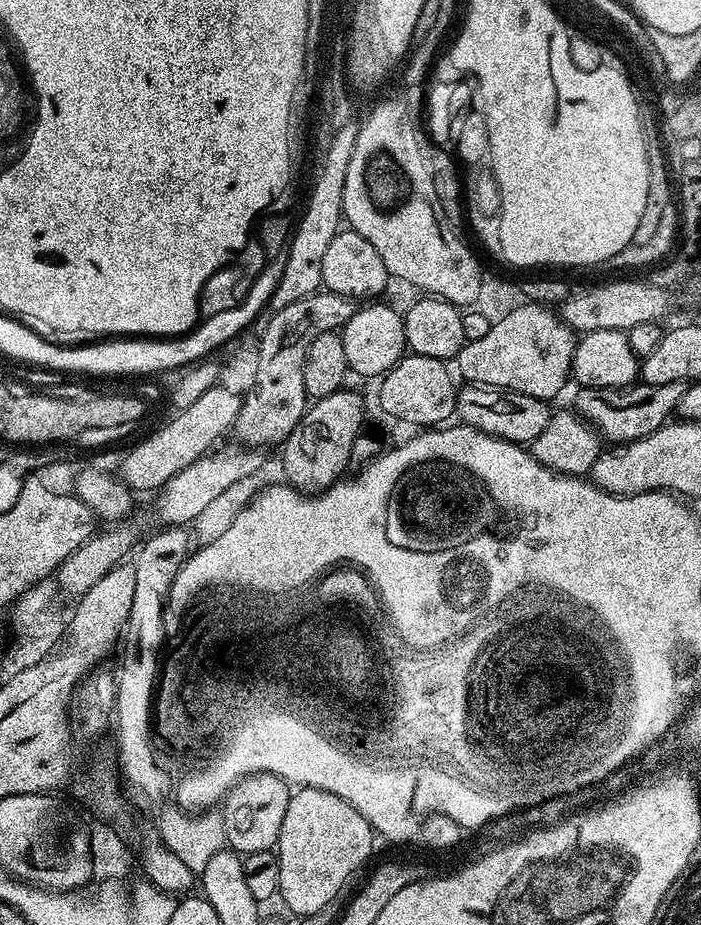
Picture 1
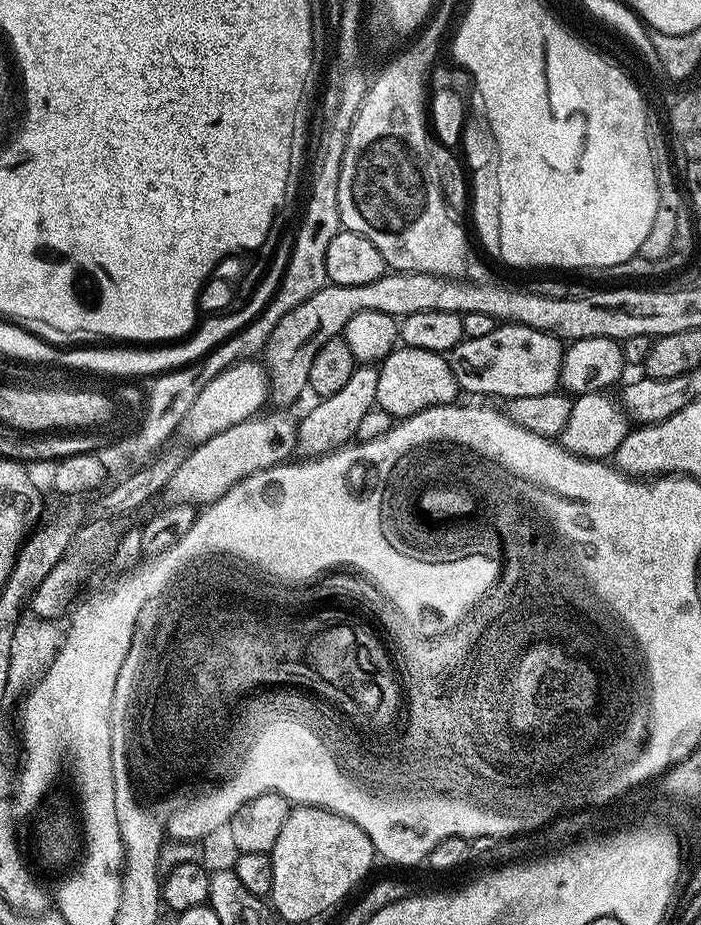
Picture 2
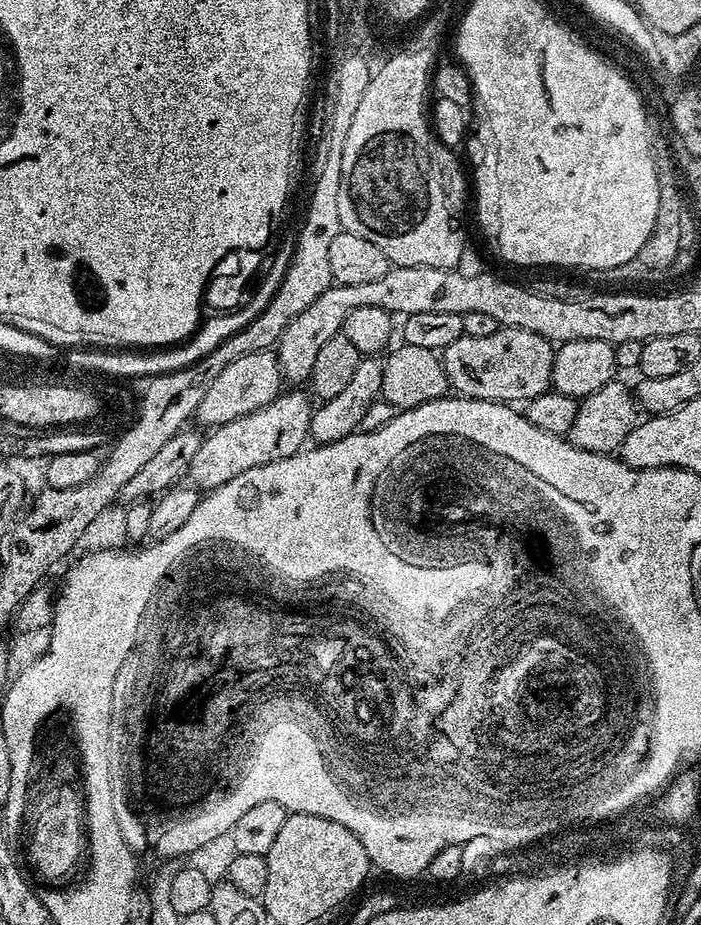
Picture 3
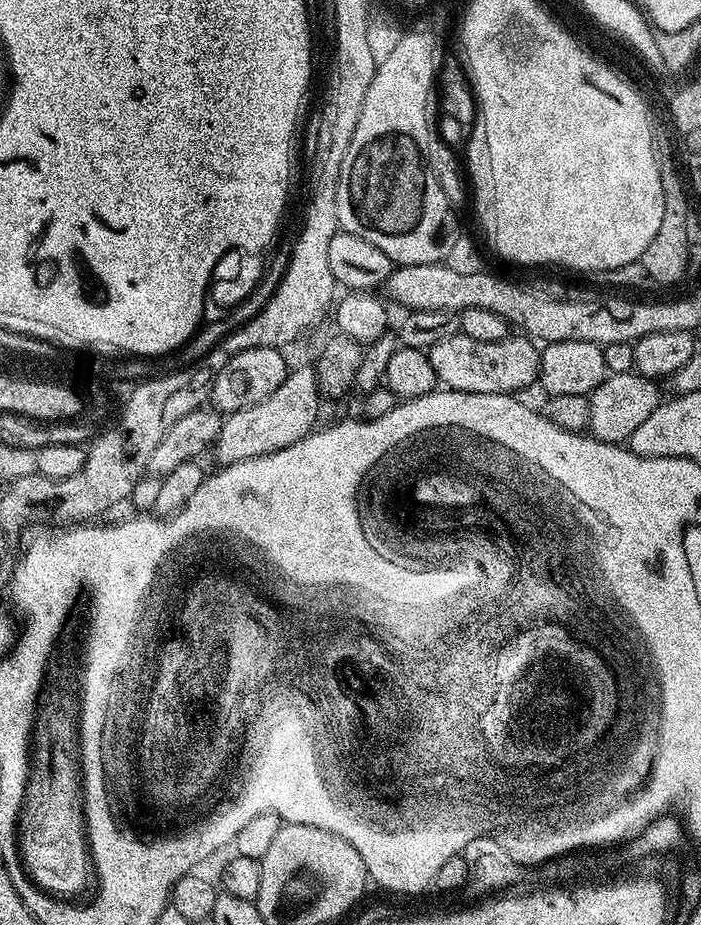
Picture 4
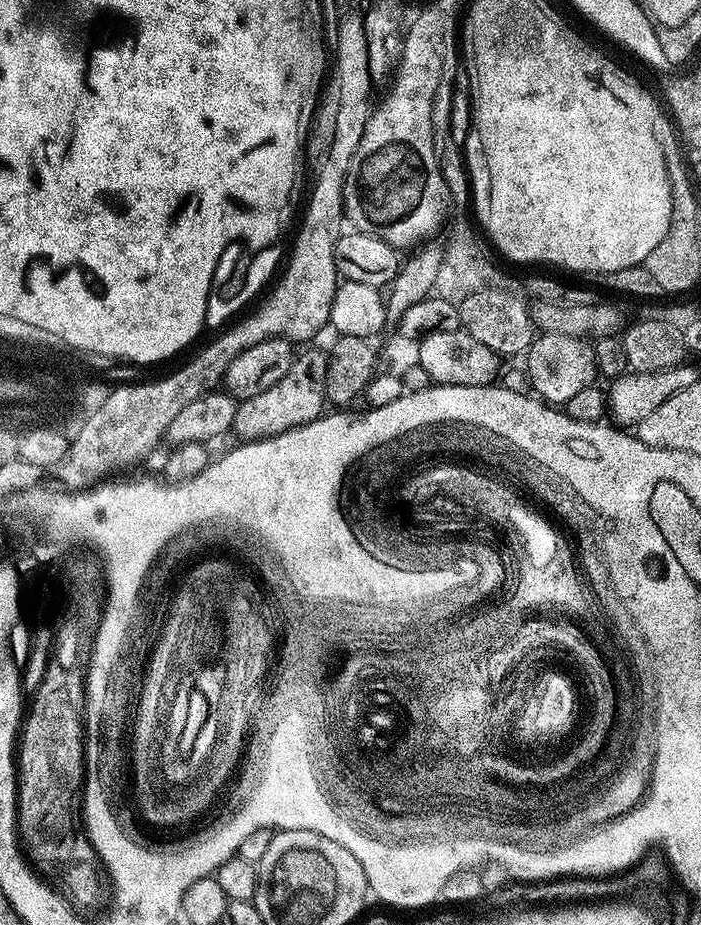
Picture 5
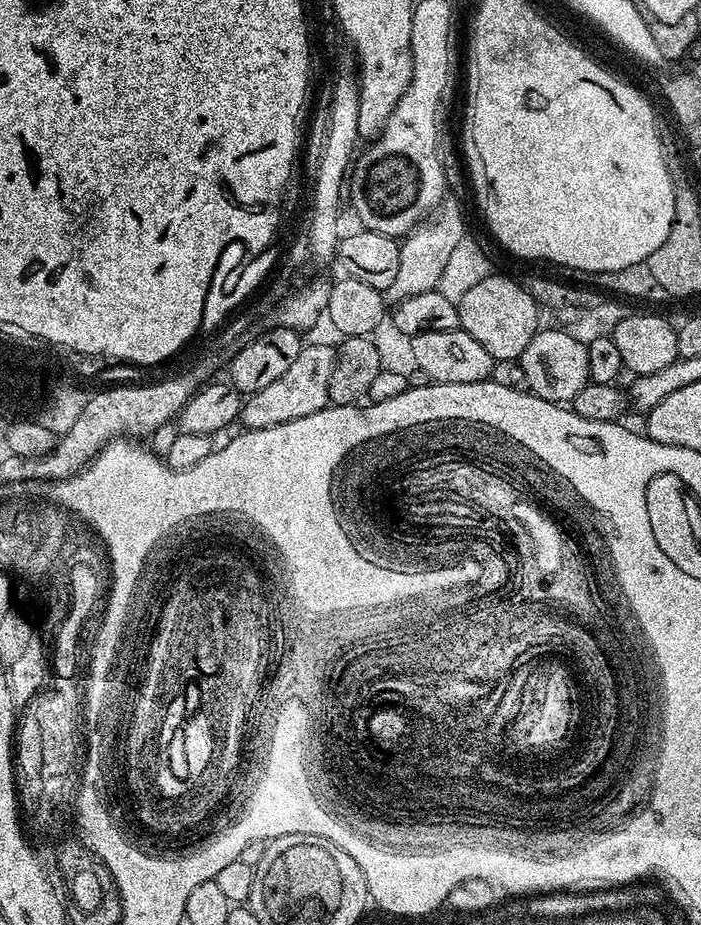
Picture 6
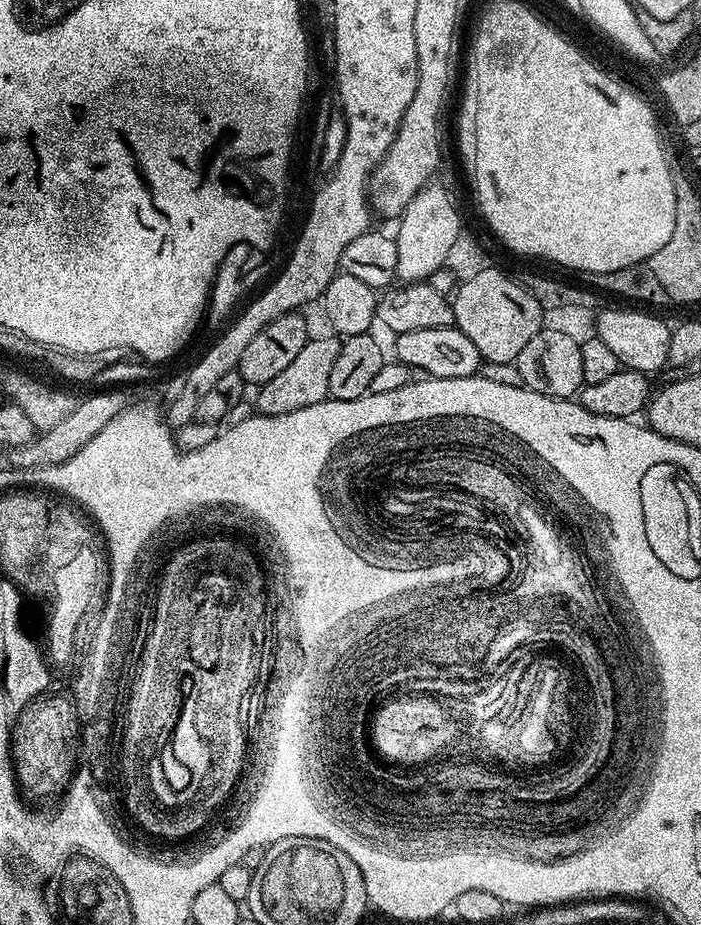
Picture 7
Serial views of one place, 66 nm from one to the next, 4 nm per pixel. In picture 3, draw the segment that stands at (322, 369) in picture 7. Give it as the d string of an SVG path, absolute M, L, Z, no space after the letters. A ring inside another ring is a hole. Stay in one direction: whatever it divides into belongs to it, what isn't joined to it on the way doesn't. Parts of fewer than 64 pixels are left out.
M300 390L288 391L258 410L242 418L234 418L234 422L226 422L220 428L211 429L208 436L203 437L197 454L187 466L186 476L193 481L188 480L197 489L211 490L230 482L230 478L238 478L238 474L246 474L246 470L290 458L301 451L305 447L304 440L306 442L309 439L314 404Z

